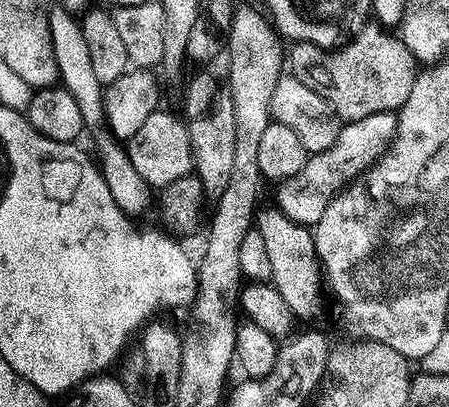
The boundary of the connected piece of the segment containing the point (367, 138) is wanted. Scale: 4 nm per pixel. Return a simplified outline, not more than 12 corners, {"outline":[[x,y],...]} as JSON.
{"outline":[[395,112],[341,124],[326,151],[275,186],[275,208],[314,227],[384,154]]}

